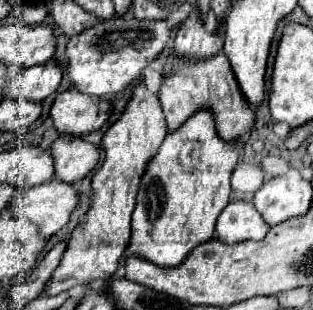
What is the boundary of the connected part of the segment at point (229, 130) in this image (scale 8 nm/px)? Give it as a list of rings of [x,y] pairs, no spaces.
[[[217,54],[213,58],[207,58],[205,62],[197,62],[197,66],[181,66],[181,68],[183,70],[177,70],[173,78],[165,78],[159,90],[159,102],[167,118],[169,132],[175,132],[177,128],[181,128],[185,120],[191,118],[195,112],[209,110],[215,118],[215,128],[221,140],[235,142],[235,140],[241,140],[245,134],[251,134],[255,126],[255,112],[241,98],[241,90],[237,86],[237,80],[233,78],[233,72],[225,54]]]

